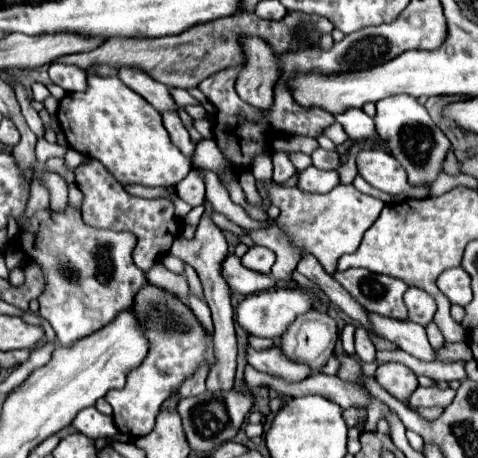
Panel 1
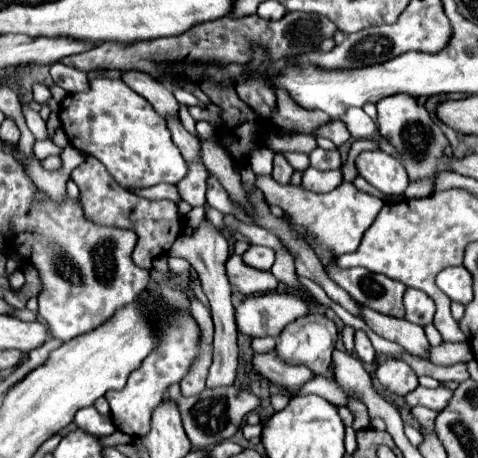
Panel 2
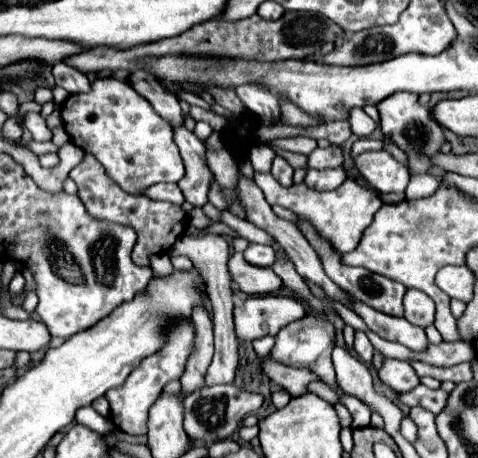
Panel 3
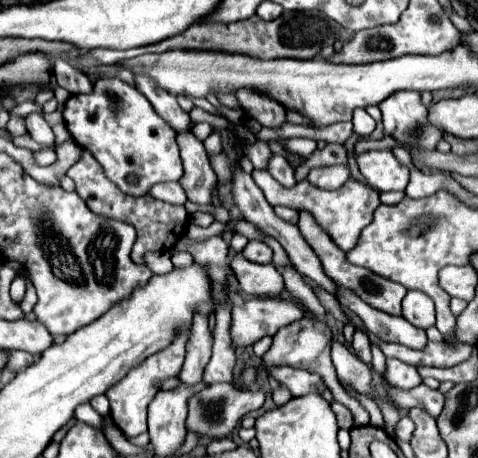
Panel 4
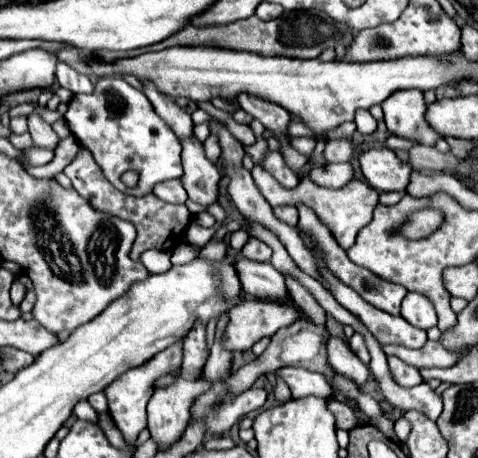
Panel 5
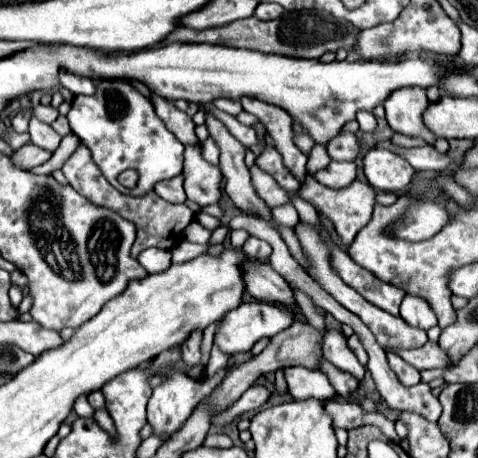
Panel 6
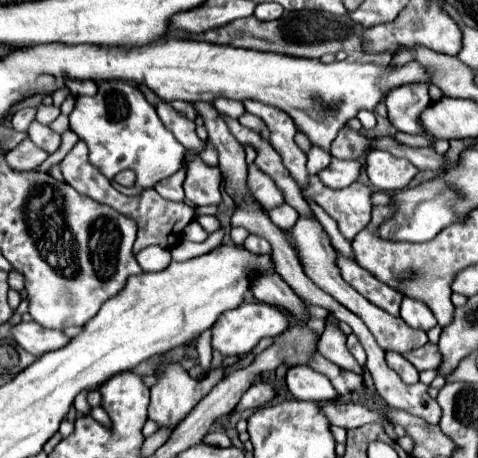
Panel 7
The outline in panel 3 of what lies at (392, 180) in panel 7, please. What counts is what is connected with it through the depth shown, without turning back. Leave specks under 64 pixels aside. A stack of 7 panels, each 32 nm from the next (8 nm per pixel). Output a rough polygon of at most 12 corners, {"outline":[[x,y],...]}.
{"outline":[[386,150],[356,156],[364,180],[380,194],[404,192],[408,168]]}

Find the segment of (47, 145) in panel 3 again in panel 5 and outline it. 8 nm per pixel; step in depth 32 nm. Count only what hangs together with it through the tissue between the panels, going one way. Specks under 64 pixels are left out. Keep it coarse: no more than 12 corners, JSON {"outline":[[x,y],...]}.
{"outline":[[29,132],[11,133],[8,139],[17,149],[35,146]]}

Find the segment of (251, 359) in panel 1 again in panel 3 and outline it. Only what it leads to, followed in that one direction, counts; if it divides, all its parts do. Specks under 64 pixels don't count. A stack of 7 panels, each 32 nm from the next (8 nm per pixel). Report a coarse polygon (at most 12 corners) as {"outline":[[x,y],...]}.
{"outline":[[262,358],[262,370],[292,396],[308,392],[318,376]]}

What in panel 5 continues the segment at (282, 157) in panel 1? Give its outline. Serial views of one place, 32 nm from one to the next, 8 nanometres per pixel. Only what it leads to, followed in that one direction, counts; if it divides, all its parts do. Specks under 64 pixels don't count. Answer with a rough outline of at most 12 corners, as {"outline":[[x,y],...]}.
{"outline":[[268,150],[260,166],[284,188],[296,188],[300,178],[284,164],[280,152]]}

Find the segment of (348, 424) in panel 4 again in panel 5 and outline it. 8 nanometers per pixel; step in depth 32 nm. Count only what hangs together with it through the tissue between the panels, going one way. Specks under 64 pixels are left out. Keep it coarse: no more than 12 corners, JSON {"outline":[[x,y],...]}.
{"outline":[[328,400],[336,426],[352,430],[360,422],[354,406]]}

